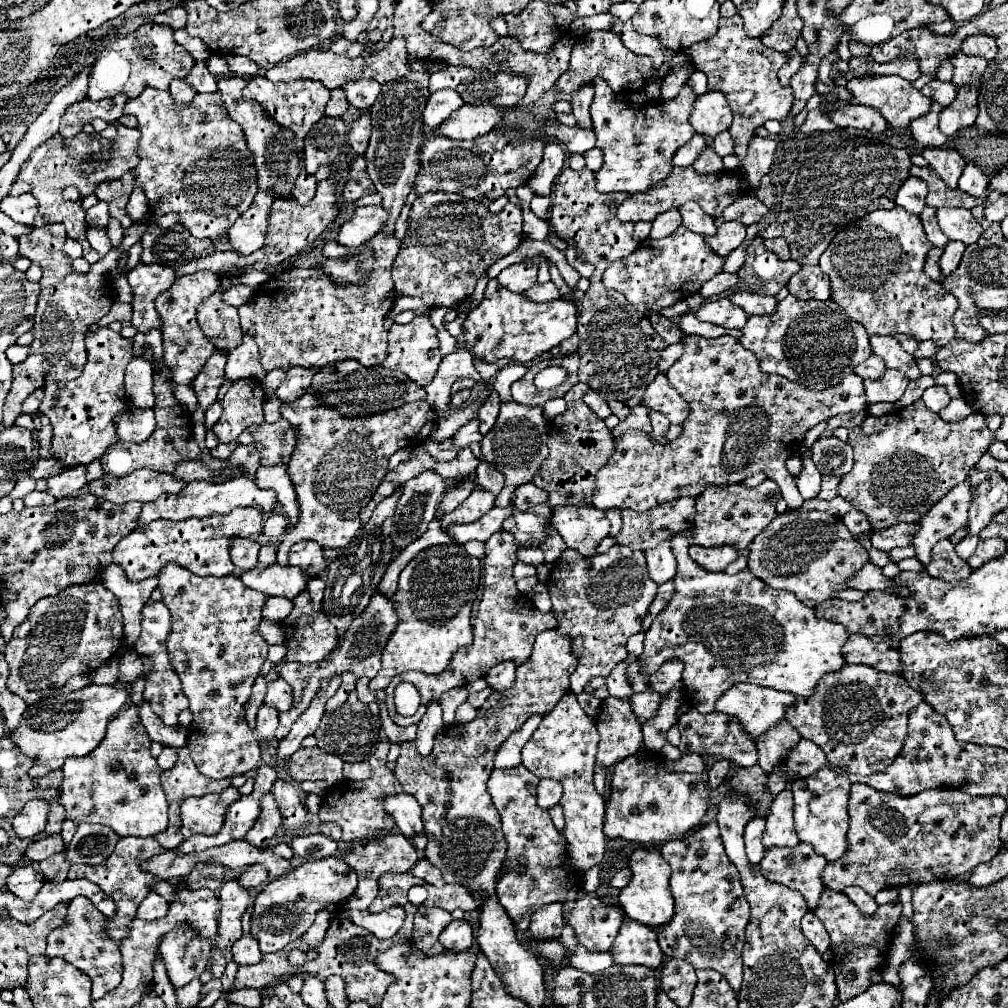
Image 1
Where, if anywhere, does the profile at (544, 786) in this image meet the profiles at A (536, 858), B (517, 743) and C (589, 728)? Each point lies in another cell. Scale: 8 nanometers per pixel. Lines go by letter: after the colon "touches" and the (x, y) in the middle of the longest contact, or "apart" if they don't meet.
A: touches (536, 798)
B: apart
C: touches (558, 781)

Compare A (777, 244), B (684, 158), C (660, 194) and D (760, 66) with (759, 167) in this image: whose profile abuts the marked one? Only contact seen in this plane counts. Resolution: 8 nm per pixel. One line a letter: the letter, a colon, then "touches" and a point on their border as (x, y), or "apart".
A: apart
B: apart
C: touches (745, 178)
D: touches (746, 149)

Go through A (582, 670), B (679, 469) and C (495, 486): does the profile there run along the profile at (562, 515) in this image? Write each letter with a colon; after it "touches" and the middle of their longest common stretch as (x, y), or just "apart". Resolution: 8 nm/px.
A: touches (580, 553)
B: touches (597, 507)
C: apart

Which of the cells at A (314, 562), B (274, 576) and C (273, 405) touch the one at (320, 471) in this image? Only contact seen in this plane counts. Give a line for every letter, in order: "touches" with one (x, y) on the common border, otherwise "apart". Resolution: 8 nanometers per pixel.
A: touches (299, 541)
B: touches (281, 563)
C: touches (279, 410)

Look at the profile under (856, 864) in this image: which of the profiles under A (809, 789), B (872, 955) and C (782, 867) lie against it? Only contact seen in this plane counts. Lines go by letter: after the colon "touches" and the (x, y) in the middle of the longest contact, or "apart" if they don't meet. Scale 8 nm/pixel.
A: touches (847, 829)
B: touches (833, 889)
C: touches (820, 875)

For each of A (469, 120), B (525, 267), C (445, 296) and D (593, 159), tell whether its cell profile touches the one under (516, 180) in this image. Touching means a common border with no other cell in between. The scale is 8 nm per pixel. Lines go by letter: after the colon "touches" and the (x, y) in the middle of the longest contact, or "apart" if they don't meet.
A: touches (460, 139)
B: apart
C: touches (455, 193)
D: apart

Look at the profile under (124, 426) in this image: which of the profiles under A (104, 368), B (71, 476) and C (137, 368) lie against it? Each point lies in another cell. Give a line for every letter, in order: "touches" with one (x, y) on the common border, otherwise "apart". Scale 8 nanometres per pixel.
A: touches (114, 422)
B: apart
C: touches (140, 407)

